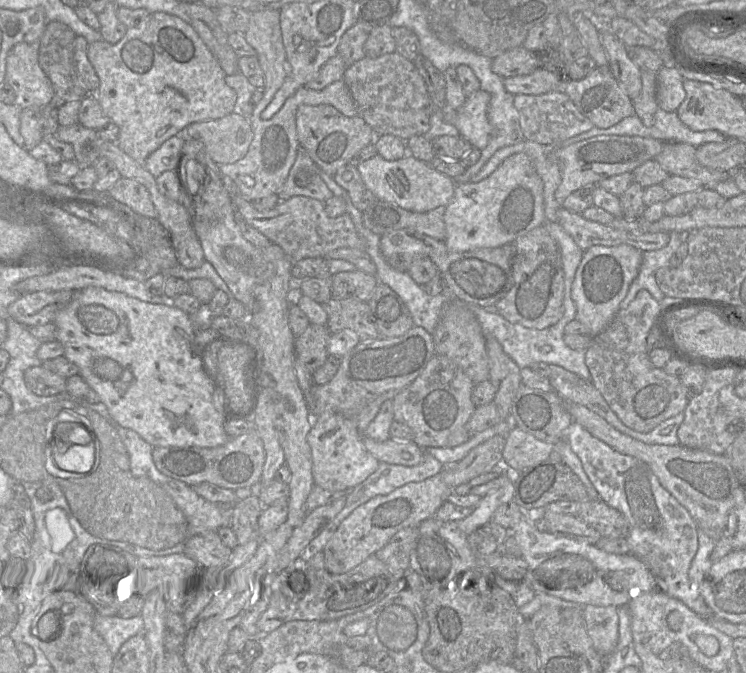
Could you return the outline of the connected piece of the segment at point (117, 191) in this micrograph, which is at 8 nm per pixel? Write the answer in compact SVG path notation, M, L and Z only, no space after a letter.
M121 177L108 192L115 200L130 207L137 215L157 219L157 212L149 191L138 181Z

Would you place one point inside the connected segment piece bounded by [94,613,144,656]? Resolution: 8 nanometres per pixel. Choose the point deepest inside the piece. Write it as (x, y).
(115, 630)

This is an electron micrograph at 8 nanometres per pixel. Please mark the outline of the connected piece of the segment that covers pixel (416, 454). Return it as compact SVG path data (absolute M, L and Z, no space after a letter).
M364 435L362 440L367 451L379 462L416 466L424 459L425 450L419 447L414 441L402 442L388 439L378 442Z

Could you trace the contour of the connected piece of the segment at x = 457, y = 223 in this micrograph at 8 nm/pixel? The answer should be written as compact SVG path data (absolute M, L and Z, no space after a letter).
M515 153L487 178L456 185L444 214L444 242L451 252L497 248L514 242L545 221L543 181L530 157L525 153Z

